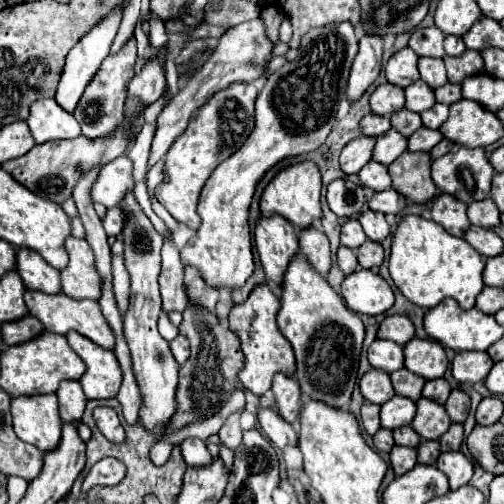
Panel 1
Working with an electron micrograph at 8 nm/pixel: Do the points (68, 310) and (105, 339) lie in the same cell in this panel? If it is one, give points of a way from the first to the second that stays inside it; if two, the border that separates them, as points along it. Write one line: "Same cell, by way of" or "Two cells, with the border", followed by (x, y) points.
Same cell, by way of (86, 326)

